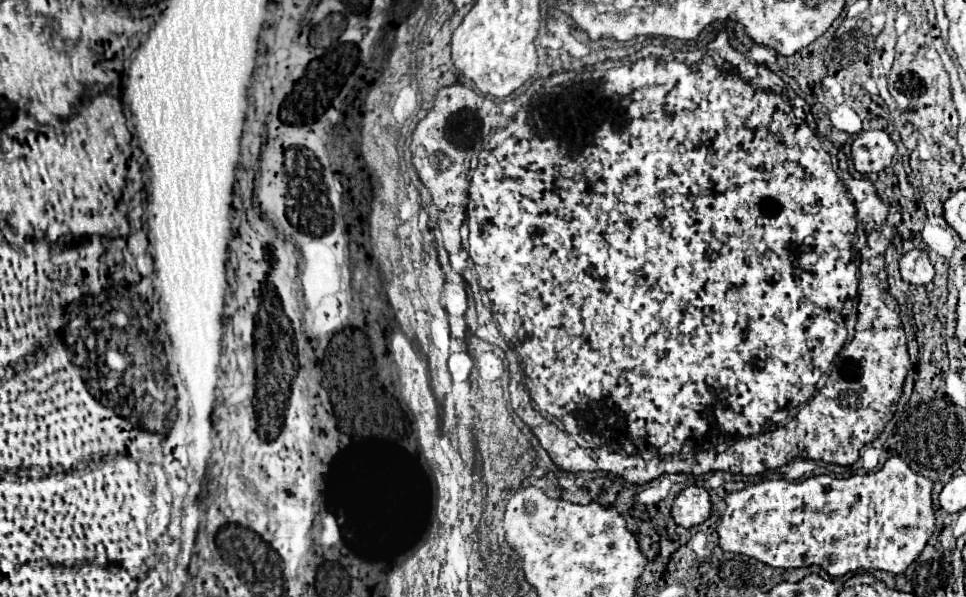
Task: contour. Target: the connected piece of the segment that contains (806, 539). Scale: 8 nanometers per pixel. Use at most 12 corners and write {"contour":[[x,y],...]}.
{"contour":[[876,473],[726,497],[724,551],[770,567],[904,573],[932,483]]}

